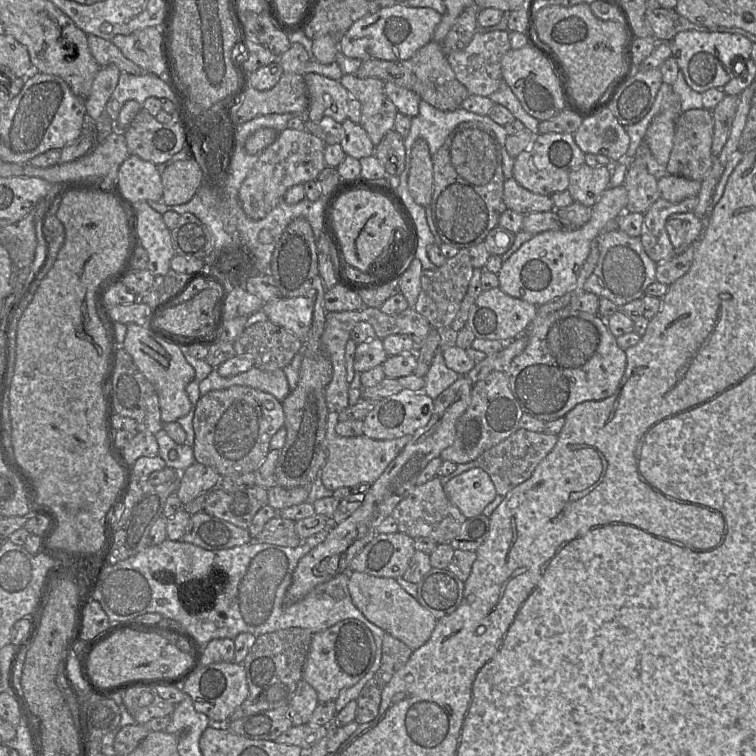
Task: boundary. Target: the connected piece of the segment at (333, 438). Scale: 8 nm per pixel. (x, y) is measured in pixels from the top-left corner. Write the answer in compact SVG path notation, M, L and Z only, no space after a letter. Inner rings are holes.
M329 411L326 432L327 459L321 470L320 478L324 486L331 491L342 487L351 488L360 484L372 484L412 438L412 435L404 435L391 440L376 440L364 435L343 437L335 431L335 426L339 422L338 413Z

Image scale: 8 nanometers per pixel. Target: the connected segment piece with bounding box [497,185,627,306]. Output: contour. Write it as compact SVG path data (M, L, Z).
M625 186L608 187L592 206L591 219L583 227L535 234L503 261L497 273L499 288L506 294L535 306L570 292L576 287L579 271L590 253L592 241L606 233L607 224L618 219L626 211L626 205Z

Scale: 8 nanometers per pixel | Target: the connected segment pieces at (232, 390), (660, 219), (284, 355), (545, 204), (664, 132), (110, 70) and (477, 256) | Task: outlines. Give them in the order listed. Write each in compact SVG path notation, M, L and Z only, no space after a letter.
M239 385L210 391L199 398L193 416L192 448L196 462L215 469L221 476L254 472L267 457L271 438L284 426L284 423L282 403L270 393Z
M697 196L676 203L660 198L644 213L640 240L647 255L655 263L668 261L679 254L676 254L667 231L669 217L677 213L694 212L697 204Z
M268 320L249 325L232 344L237 355L251 355L254 366L264 371L283 369L303 348L303 341L295 334Z
M514 178L505 180L503 200L507 209L521 214L554 210L550 196L535 194L522 187Z
M660 112L651 121L644 136L644 143L655 160L666 165L673 148L675 118L671 112Z
M115 66L98 69L85 100L85 112L88 120L95 121L103 114L105 105L118 83L119 75L120 70Z
M480 243L469 249L460 249L457 255L447 259L444 265L435 270L423 270L421 290L414 307L415 311L425 317L432 327L449 328L467 293L474 268L484 268L490 256L485 244Z

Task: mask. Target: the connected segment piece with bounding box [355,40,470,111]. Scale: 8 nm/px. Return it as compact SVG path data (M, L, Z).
M433 40L407 60L364 60L355 75L359 78L378 78L384 82L405 87L415 92L422 101L442 111L456 110L470 95L467 88L456 78L442 46Z

